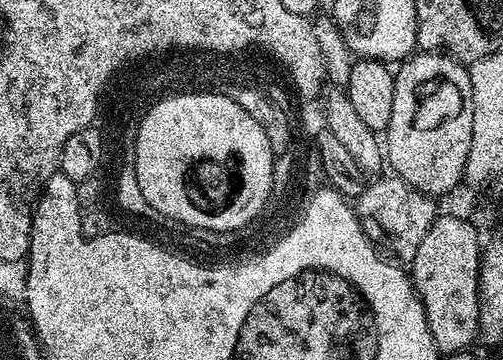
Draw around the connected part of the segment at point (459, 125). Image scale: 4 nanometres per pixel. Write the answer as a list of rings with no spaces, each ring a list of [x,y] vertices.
[[[416,52],[395,71],[394,108],[386,131],[386,162],[391,173],[424,194],[448,194],[461,185],[470,136],[474,136],[474,100],[468,66],[447,52]]]

